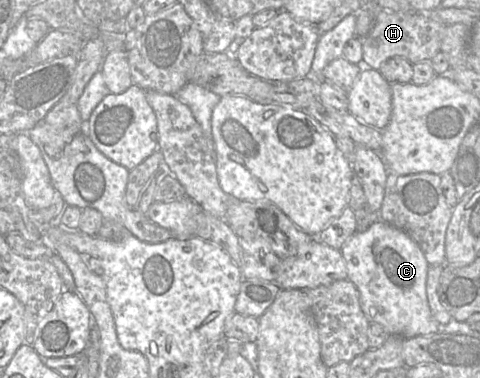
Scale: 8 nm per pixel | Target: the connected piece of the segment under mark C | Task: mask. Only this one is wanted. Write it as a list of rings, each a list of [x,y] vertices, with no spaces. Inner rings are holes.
[[[378,219],[365,231],[353,234],[340,251],[346,262],[348,280],[357,287],[361,309],[370,323],[380,324],[389,335],[403,338],[432,335],[441,330],[442,326],[433,317],[427,299],[429,264],[420,246],[406,232]]]

